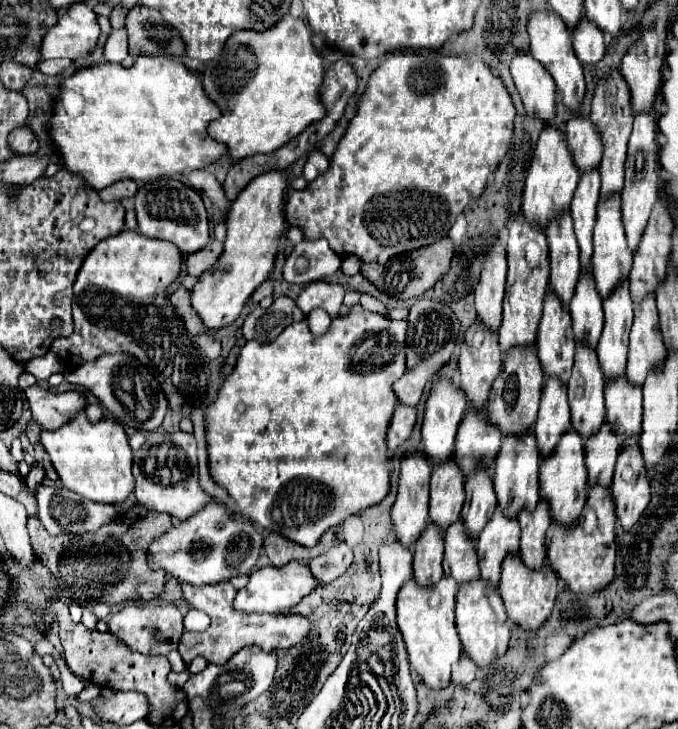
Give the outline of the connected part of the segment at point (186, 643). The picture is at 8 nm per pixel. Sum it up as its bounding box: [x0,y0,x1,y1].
[179,581,315,665]

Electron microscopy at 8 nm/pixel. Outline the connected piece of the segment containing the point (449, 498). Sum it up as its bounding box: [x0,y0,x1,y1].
[429,461,465,533]

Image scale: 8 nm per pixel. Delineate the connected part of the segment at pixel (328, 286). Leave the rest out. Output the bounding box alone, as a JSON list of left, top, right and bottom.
[297,281,345,317]

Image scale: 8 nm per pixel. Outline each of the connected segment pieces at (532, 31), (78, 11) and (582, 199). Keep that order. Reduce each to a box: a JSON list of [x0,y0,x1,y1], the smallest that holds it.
[[527,11,585,111],[41,3,99,59],[571,171,599,271]]

